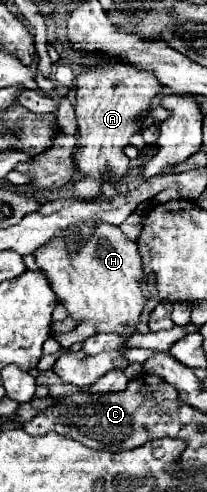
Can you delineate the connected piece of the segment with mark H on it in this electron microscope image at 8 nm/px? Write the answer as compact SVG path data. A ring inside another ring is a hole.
M97 224L93 236L89 236L77 252L69 254L65 238L55 236L49 244L37 248L33 256L59 302L69 310L69 316L81 322L73 332L53 335L61 348L69 348L71 344L83 342L87 336L99 332L117 332L125 336L135 332L139 314L147 302L141 292L141 284L137 282L143 274L141 256L137 252L137 244L131 242L117 226Z

